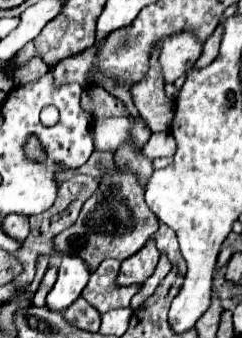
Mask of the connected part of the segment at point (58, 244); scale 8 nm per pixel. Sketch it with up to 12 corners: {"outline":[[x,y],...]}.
{"outline":[[103,175],[55,253],[95,271],[123,261],[157,231],[143,183]]}

